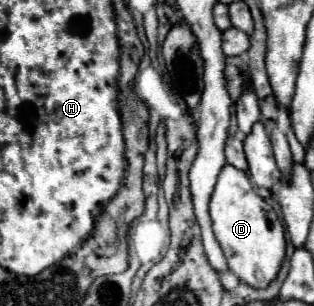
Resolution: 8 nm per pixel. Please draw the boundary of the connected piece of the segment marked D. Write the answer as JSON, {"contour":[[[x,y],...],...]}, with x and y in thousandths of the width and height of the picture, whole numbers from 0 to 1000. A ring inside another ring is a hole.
{"contour":[[[713,539],[669,650],[669,709],[732,886],[803,938],[847,938],[879,905],[911,833],[904,742],[873,683],[822,637],[777,559]]]}

